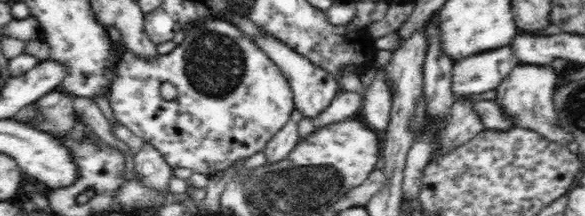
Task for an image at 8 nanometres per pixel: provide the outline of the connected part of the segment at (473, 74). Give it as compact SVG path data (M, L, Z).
M510 46L469 55L455 61L452 73L452 92L456 97L487 93L517 67L519 59Z

